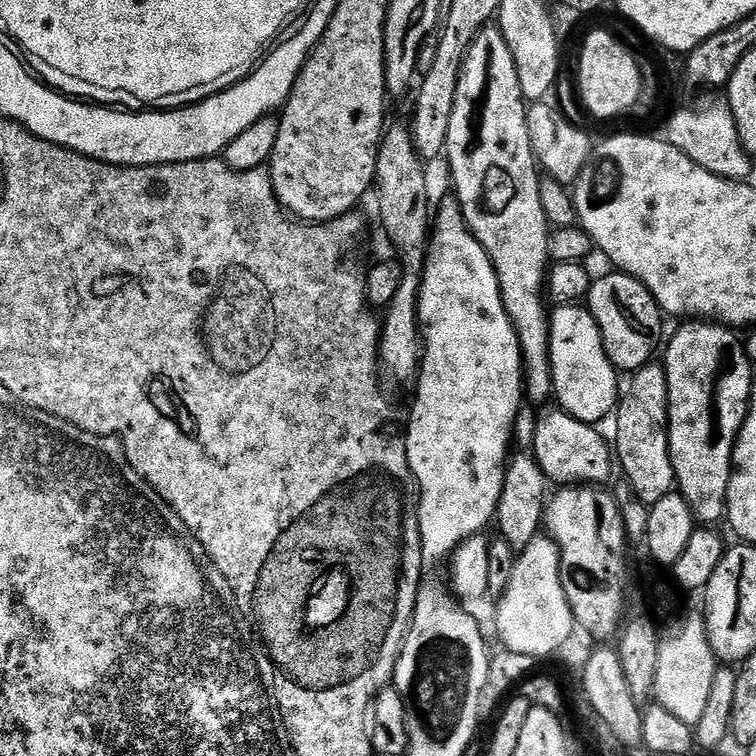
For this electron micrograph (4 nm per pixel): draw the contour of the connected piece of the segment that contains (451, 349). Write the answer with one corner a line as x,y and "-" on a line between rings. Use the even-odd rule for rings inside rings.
448,198
440,204
440,209
435,209
434,212
434,223
430,228
430,239
428,241
428,257
424,259
424,277
420,283
420,335
422,337
422,359
418,369
418,375
415,377
414,383
416,383
416,401
412,404
412,417
409,418
408,424
406,420
406,435
404,441
406,442
406,454
410,458
410,470
416,475
416,483
418,485
418,495
420,498
420,537
422,538
422,554
424,555
424,571
425,573
431,574
436,567
440,564
440,559
443,556
451,557
453,553
460,548
460,546
466,540
471,540
473,536
483,533
485,531
484,527
489,523
493,523
496,507
500,504
500,499
502,498
502,492
504,490
504,473
506,471
506,465
510,459
510,451
508,452
508,443
512,440
512,427
516,424
516,415
520,412
520,399
523,401
525,399
526,393
524,390
524,360
520,357
520,343
516,337
516,331
514,326
510,322
510,318
506,314
504,309
504,303
500,297
500,287
498,286
498,278
496,277
496,271
494,266
490,262
490,258
486,254
486,250
480,243
476,241
476,235
470,231
468,224
464,220
464,211
460,208
459,202
455,198

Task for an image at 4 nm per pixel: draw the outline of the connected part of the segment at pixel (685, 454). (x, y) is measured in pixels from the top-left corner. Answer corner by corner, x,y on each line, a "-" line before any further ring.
684,322
680,329
667,341
668,353
662,357
664,371
668,374
668,441
670,442
670,458
674,466
676,483
685,500
692,507
692,515
701,525
716,526
726,516
726,505
728,502
728,483
732,477
732,455
736,449
736,439
744,425
744,419
748,417
748,406
753,403
752,396
752,368
753,361
748,359
748,349
739,340
737,333
731,327
717,324
715,322

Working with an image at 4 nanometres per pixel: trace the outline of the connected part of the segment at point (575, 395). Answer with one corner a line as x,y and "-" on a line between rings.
574,304
553,307
548,329
552,339
552,387
555,399
560,399
559,407
576,420
581,420
583,424
596,426
599,425
599,420
606,419
608,415
609,419
617,411
618,401
622,396
622,384
620,388
619,382
616,381
618,370
606,354
600,327
592,313
587,307

